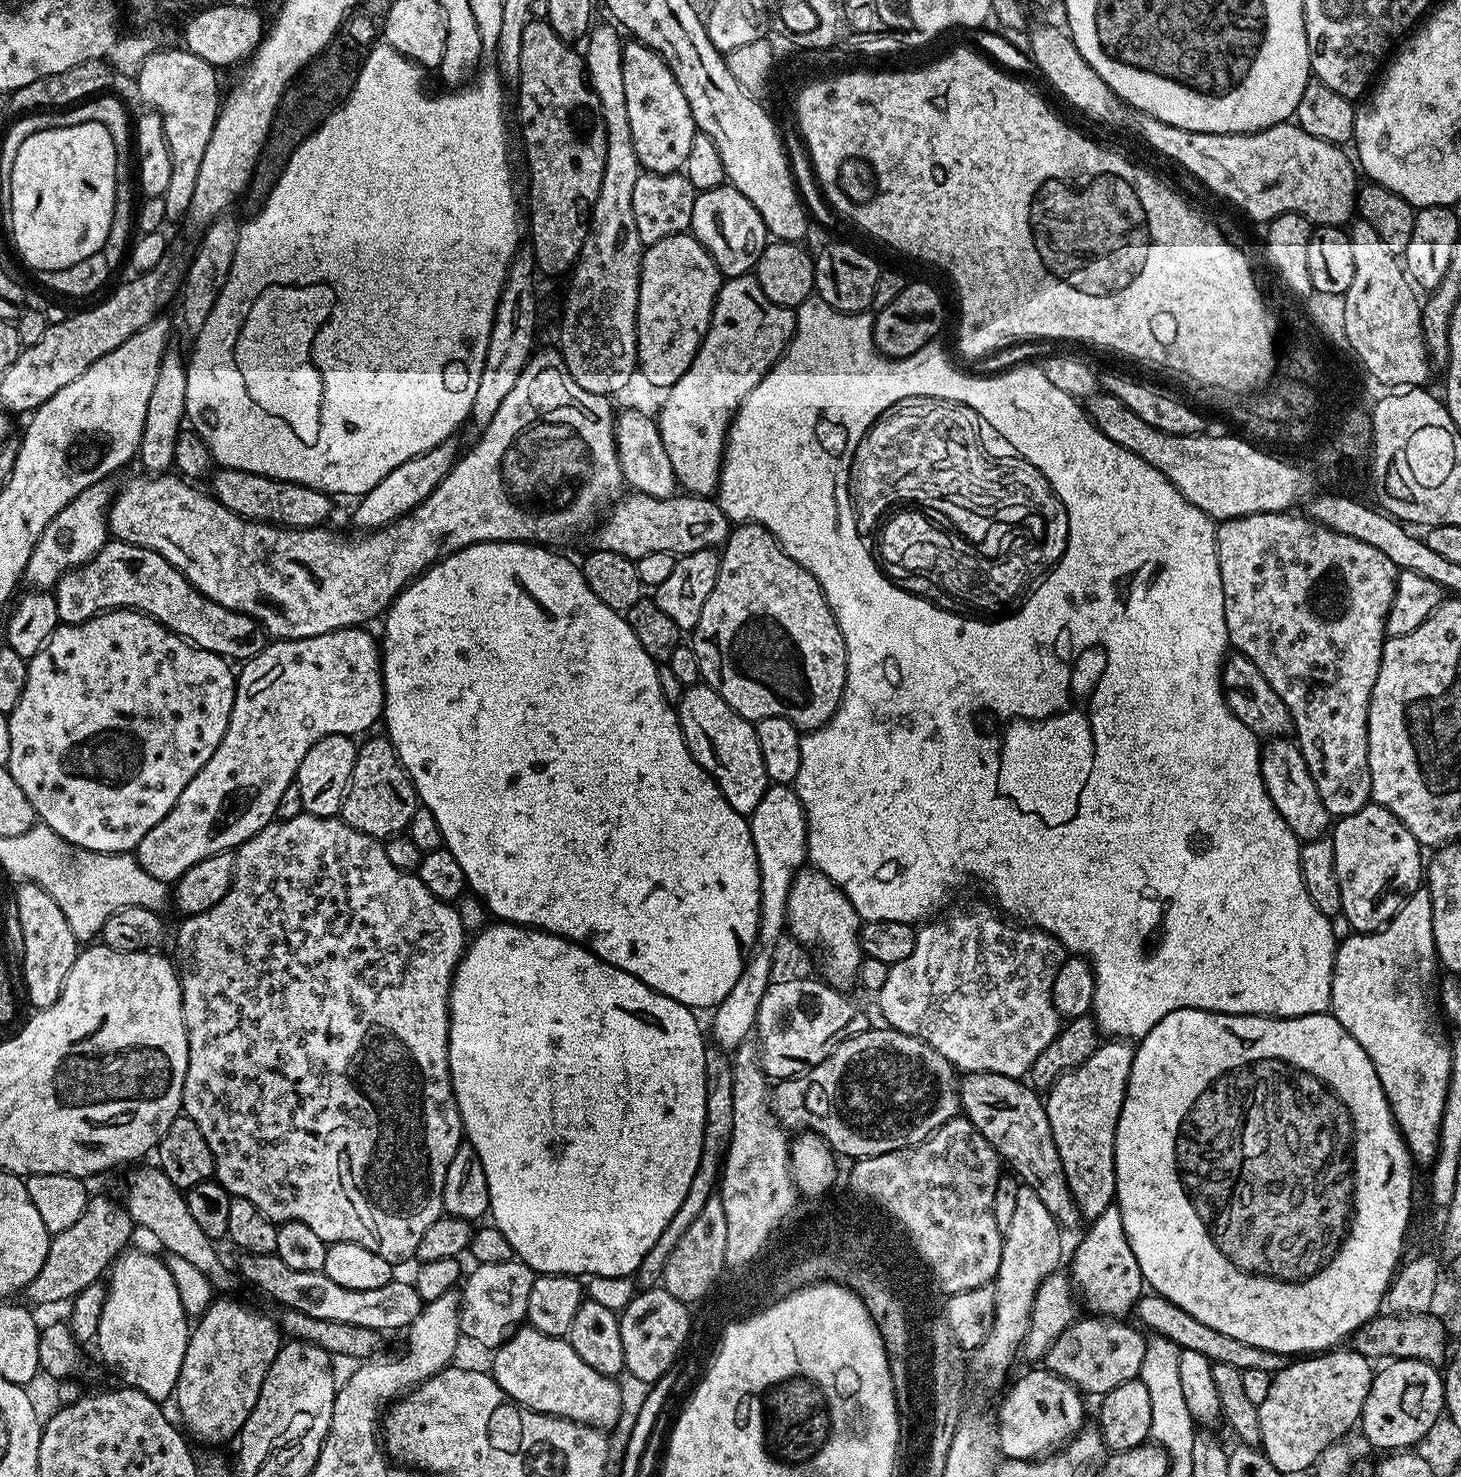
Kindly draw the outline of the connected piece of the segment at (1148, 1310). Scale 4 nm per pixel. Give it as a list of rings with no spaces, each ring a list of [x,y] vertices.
[[[1145,1294],[1140,1297],[1134,1309],[1134,1316],[1137,1316],[1135,1319],[1149,1333],[1170,1338],[1181,1350],[1198,1350],[1198,1354],[1202,1354],[1213,1364],[1234,1366],[1241,1372],[1266,1370],[1275,1374],[1282,1371],[1290,1362],[1289,1357],[1278,1354],[1274,1350],[1262,1350],[1258,1346],[1250,1346],[1246,1342],[1238,1342],[1238,1338],[1218,1334],[1218,1330],[1210,1330],[1210,1326],[1202,1326],[1202,1322],[1198,1322],[1198,1318],[1193,1318],[1191,1314],[1186,1314],[1182,1306],[1174,1306],[1174,1302],[1155,1294]]]

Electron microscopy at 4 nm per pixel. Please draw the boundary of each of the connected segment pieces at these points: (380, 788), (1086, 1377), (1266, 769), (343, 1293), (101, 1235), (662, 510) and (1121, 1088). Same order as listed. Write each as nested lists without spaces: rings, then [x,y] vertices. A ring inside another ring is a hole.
[[[383,735],[371,736],[356,749],[352,780],[348,784],[344,805],[338,816],[354,830],[383,842],[390,836],[401,835],[407,829],[410,818],[414,818],[414,810],[418,807],[418,797],[416,787],[412,785],[408,771],[402,766],[392,743]]]
[[[1088,1314],[1085,1317],[1085,1320],[1084,1317],[1077,1318],[1062,1334],[1058,1334],[1058,1338],[1050,1345],[1048,1353],[1042,1358],[1042,1364],[1047,1371],[1061,1376],[1063,1380],[1080,1389],[1081,1393],[1089,1397],[1092,1395],[1096,1396],[1095,1398],[1103,1398],[1107,1392],[1114,1390],[1114,1386],[1122,1386],[1122,1382],[1130,1382],[1139,1377],[1142,1370],[1142,1358],[1146,1358],[1148,1336],[1135,1323],[1124,1324],[1128,1322],[1120,1318],[1103,1318],[1095,1314]]]
[[[1276,738],[1269,744],[1272,745],[1263,749],[1260,765],[1266,794],[1270,794],[1270,802],[1274,802],[1286,826],[1290,826],[1290,830],[1302,842],[1327,837],[1333,827],[1334,818],[1328,813],[1326,806],[1322,806],[1318,786],[1314,786],[1314,778],[1310,778],[1310,770],[1306,766],[1306,758],[1300,752],[1299,744],[1288,738]]]
[[[243,1253],[240,1257],[239,1277],[262,1290],[280,1303],[284,1308],[296,1309],[310,1318],[323,1321],[346,1322],[348,1325],[364,1326],[379,1332],[386,1330],[406,1330],[418,1318],[424,1301],[415,1285],[394,1278],[385,1286],[373,1290],[347,1290],[344,1286],[330,1280],[324,1272],[293,1270],[282,1262],[280,1256],[250,1255]]]
[[[93,1195],[86,1210],[82,1210],[82,1218],[49,1239],[46,1262],[42,1262],[42,1270],[28,1283],[25,1297],[32,1299],[33,1305],[71,1301],[111,1269],[113,1260],[129,1247],[132,1231],[134,1225],[123,1203],[116,1201],[115,1204],[108,1196]]]
[[[629,491],[621,495],[599,521],[594,544],[596,548],[617,552],[635,561],[655,552],[671,552],[679,558],[694,550],[719,549],[727,542],[729,531],[728,515],[715,499],[691,494],[650,498],[650,494]]]
[[[1119,1038],[1101,1043],[1076,1069],[1063,1071],[1046,1092],[1054,1146],[1058,1146],[1058,1158],[1062,1158],[1070,1194],[1074,1194],[1081,1217],[1088,1222],[1096,1220],[1116,1199],[1116,1127],[1133,1055],[1133,1045]]]

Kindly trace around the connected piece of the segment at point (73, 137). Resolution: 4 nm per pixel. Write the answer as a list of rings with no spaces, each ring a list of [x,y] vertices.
[[[82,121],[74,126],[62,126],[61,128],[42,130],[38,134],[30,134],[22,146],[18,146],[16,152],[11,153],[12,169],[8,172],[8,216],[12,219],[12,244],[16,252],[34,268],[37,273],[42,271],[64,270],[72,263],[89,258],[95,252],[101,251],[108,233],[110,233],[111,220],[115,210],[115,162],[114,138],[110,138],[110,130],[94,121]]]

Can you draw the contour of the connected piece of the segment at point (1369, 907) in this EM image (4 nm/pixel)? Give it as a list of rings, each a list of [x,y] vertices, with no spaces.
[[[1368,803],[1365,808],[1358,810],[1358,814],[1341,816],[1335,821],[1330,832],[1330,839],[1334,846],[1334,862],[1336,863],[1336,873],[1338,874],[1338,886],[1342,890],[1342,916],[1348,919],[1348,924],[1353,933],[1376,932],[1398,914],[1398,910],[1404,905],[1408,897],[1416,893],[1416,889],[1422,884],[1422,864],[1420,868],[1420,852],[1422,846],[1380,804]]]

